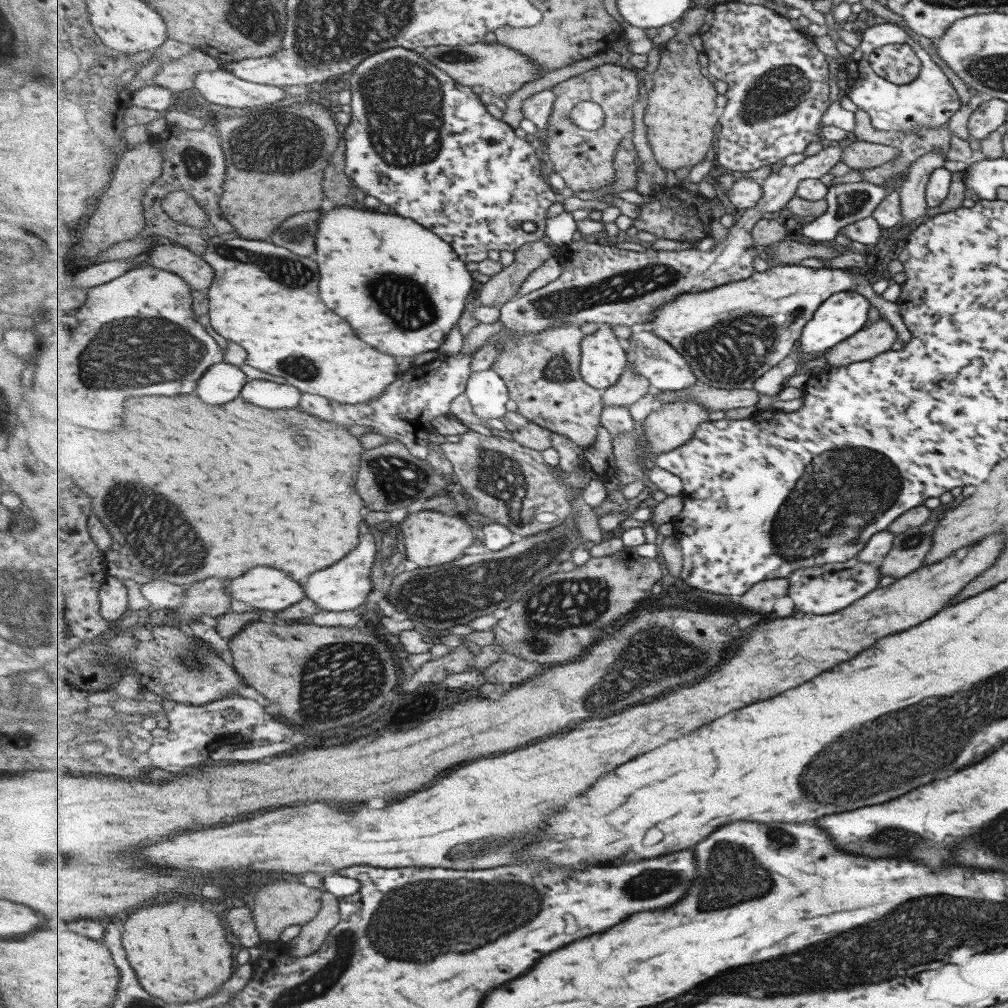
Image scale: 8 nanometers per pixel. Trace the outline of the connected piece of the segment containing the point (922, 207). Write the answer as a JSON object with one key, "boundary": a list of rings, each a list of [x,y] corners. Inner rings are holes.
{"boundary":[[[929,152],[919,156],[909,166],[905,181],[897,189],[899,194],[899,214],[901,221],[896,227],[904,228],[919,216],[927,212],[928,206],[924,199],[924,189],[931,172],[943,166],[946,159],[939,152]]]}

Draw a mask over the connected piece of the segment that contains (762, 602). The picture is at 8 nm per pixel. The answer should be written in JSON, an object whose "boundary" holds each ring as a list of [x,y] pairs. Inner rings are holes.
{"boundary":[[[791,578],[764,580],[751,587],[737,601],[746,609],[755,612],[773,612],[775,602],[783,596],[789,596],[789,585],[791,585]]]}

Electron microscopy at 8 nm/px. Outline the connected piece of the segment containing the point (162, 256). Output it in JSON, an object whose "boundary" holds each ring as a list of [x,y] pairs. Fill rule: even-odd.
{"boundary":[[[181,244],[158,245],[151,251],[149,262],[154,267],[182,276],[192,290],[209,288],[215,278],[211,264]]]}

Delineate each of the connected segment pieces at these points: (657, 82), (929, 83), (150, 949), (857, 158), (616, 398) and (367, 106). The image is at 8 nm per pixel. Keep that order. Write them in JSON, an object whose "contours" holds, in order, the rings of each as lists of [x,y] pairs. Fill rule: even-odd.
{"contours":[[[[692,6],[691,10],[683,16],[682,23],[676,31],[676,35],[659,47],[660,62],[657,70],[652,74],[653,87],[648,92],[647,107],[644,112],[644,122],[647,126],[647,139],[654,154],[656,162],[665,169],[674,172],[677,168],[692,168],[703,161],[707,152],[711,150],[715,142],[715,126],[720,122],[717,112],[717,90],[713,84],[713,78],[699,65],[699,52],[691,45],[691,38],[699,34],[701,26],[705,24],[709,8]]],[[[880,22],[859,33],[859,46],[846,56],[843,68],[849,85],[848,98],[859,110],[867,113],[875,129],[882,131],[903,131],[903,129],[919,129],[919,127],[939,127],[948,123],[949,117],[959,108],[957,93],[949,83],[941,68],[931,60],[929,54],[915,44],[903,27],[895,23]],[[885,44],[905,44],[914,51],[920,60],[917,76],[907,84],[894,85],[877,76],[870,68],[868,55]]],[[[177,898],[165,904],[143,906],[129,916],[123,928],[123,944],[143,988],[165,1002],[204,1000],[223,987],[221,984],[225,985],[237,968],[236,951],[227,940],[225,924],[215,912],[203,908],[201,902]]],[[[855,141],[841,149],[839,161],[846,164],[850,169],[868,169],[891,161],[899,153],[893,146]]],[[[627,367],[618,384],[604,389],[604,407],[632,407],[652,390],[649,378]]],[[[402,47],[379,52],[367,58],[350,74],[349,84],[348,89],[352,91],[351,118],[343,131],[345,146],[342,149],[346,156],[346,173],[358,188],[386,204],[392,212],[417,220],[419,224],[426,225],[427,228],[438,233],[443,240],[450,242],[459,256],[467,262],[483,262],[489,258],[491,250],[498,252],[509,250],[514,253],[527,243],[546,239],[547,212],[552,204],[560,200],[560,196],[543,178],[545,164],[541,164],[541,160],[537,158],[536,154],[533,154],[531,142],[522,138],[517,140],[517,132],[513,130],[512,126],[487,112],[485,104],[481,102],[479,95],[475,94],[470,86],[459,84],[445,70],[437,68],[435,64],[423,59],[419,53]],[[527,220],[537,224],[535,231],[525,232],[523,230],[523,222],[527,222]]]]}

